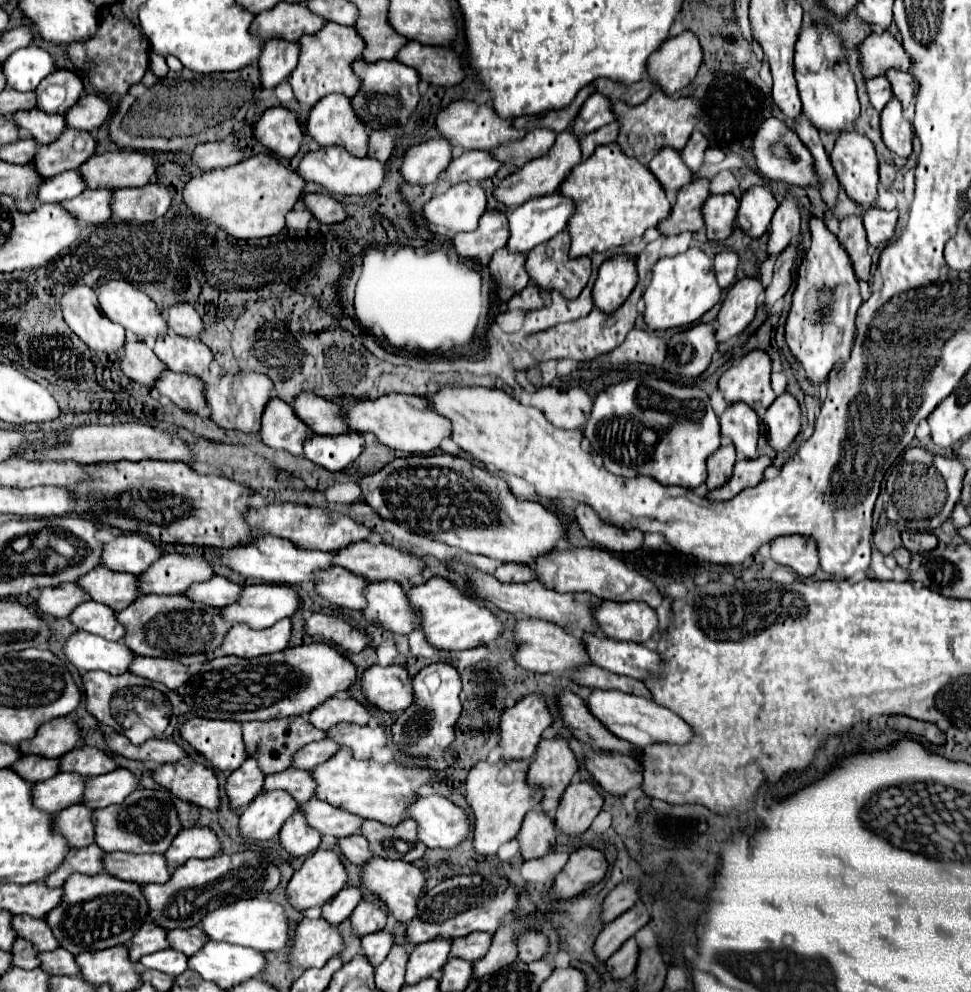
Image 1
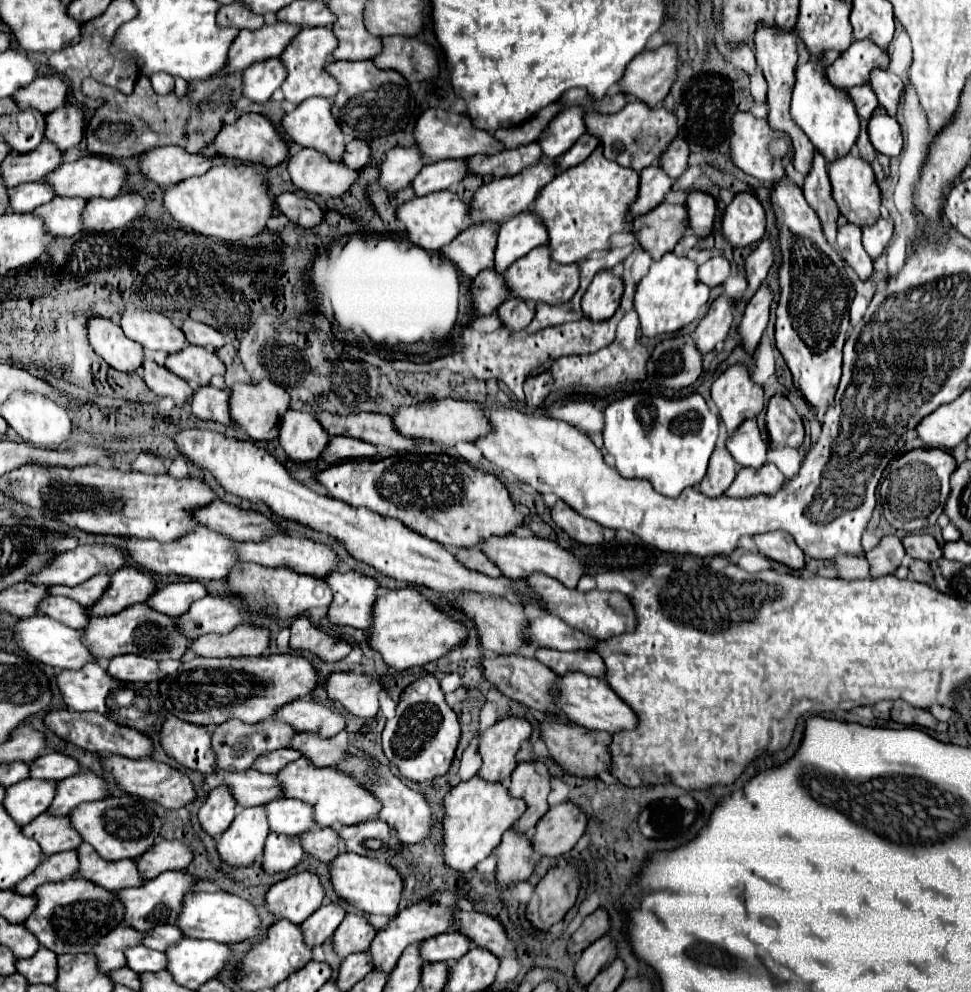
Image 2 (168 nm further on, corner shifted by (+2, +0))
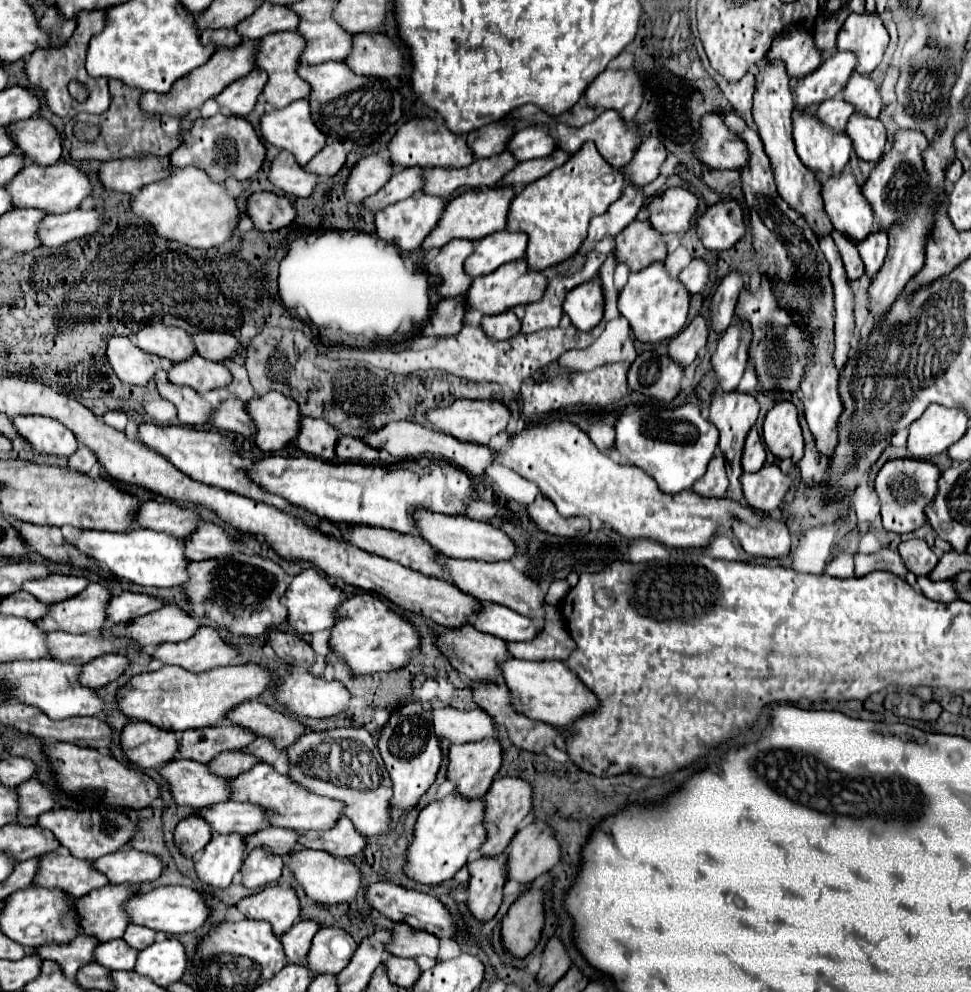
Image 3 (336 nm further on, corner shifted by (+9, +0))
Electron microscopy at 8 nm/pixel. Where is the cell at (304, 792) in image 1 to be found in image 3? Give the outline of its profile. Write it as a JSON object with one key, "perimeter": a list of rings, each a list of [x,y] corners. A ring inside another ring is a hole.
{"perimeter":[[[191,759],[169,761],[161,775],[169,781],[175,803],[191,805],[193,809],[211,807],[231,799],[231,785],[227,777],[215,775],[207,765],[199,765]]]}

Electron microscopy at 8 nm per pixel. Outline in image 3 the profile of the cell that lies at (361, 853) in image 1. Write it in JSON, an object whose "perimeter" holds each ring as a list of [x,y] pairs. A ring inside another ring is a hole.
{"perimeter":[[[269,827],[269,829],[263,829],[255,835],[247,835],[245,839],[247,839],[247,851],[261,845],[261,847],[269,849],[271,853],[277,853],[285,859],[289,853],[303,849],[299,845],[299,833],[291,831],[291,829],[281,829],[281,827]]]}

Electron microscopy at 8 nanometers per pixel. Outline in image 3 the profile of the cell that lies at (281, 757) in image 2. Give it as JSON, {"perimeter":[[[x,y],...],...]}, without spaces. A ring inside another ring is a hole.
{"perimeter":[[[221,753],[219,757],[215,757],[215,761],[211,761],[211,769],[213,773],[217,775],[223,775],[223,777],[237,777],[239,773],[245,773],[249,771],[253,765],[257,765],[259,759],[251,753]]]}

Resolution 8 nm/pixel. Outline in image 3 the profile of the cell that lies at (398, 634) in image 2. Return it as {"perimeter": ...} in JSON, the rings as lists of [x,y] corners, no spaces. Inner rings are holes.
{"perimeter":[[[359,593],[349,597],[341,607],[341,621],[331,629],[331,647],[339,657],[343,657],[349,667],[363,675],[363,673],[377,673],[377,671],[393,671],[405,667],[409,663],[411,651],[421,647],[421,635],[405,617],[395,613],[387,603],[383,603],[375,593]]]}

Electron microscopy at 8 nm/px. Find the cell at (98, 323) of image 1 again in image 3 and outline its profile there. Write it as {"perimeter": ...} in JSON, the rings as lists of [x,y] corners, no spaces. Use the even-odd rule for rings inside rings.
{"perimeter":[[[125,335],[109,337],[105,355],[115,375],[131,385],[147,385],[159,369],[159,359],[155,361],[151,355],[143,353]]]}

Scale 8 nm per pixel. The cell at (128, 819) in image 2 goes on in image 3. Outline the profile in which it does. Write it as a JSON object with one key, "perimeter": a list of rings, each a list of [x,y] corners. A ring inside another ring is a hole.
{"perimeter":[[[115,807],[109,809],[101,809],[101,811],[75,811],[75,809],[53,809],[47,811],[39,817],[39,825],[45,829],[51,829],[55,833],[55,837],[59,839],[59,843],[67,849],[71,849],[71,853],[79,859],[87,859],[87,861],[97,861],[103,855],[115,853],[119,849],[123,849],[139,831],[137,823],[131,821],[125,813],[117,811]]]}

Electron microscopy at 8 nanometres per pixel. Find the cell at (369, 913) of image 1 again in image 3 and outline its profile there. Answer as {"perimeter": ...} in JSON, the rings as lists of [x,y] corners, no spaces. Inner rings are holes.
{"perimeter":[[[321,927],[313,937],[313,945],[309,951],[309,971],[319,975],[323,973],[339,973],[347,967],[357,943],[351,933],[341,927]]]}

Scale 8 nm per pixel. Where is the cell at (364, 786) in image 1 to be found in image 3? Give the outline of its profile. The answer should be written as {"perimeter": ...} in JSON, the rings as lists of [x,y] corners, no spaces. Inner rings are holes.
{"perimeter":[[[259,763],[251,771],[241,773],[239,777],[231,779],[231,799],[233,801],[251,801],[259,803],[263,807],[269,807],[277,811],[277,815],[271,817],[273,827],[283,827],[283,829],[293,829],[293,831],[311,831],[311,829],[333,829],[339,817],[343,815],[343,801],[323,797],[317,793],[311,793],[303,785],[291,781],[289,775],[277,773],[271,765]]]}

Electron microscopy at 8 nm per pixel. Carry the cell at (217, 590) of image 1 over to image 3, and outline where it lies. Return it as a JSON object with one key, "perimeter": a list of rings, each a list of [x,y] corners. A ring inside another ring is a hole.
{"perimeter":[[[121,593],[121,595],[113,595],[109,607],[107,607],[107,619],[111,619],[113,623],[129,623],[137,617],[143,617],[147,613],[153,613],[157,609],[161,609],[163,605],[167,605],[165,599],[147,595],[147,593]]]}

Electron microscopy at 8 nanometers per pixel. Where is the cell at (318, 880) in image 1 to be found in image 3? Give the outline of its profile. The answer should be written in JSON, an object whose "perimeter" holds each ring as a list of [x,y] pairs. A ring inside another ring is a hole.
{"perimeter":[[[271,885],[245,897],[237,903],[237,909],[247,919],[265,919],[273,925],[275,933],[283,935],[291,925],[297,923],[301,903],[293,887]]]}

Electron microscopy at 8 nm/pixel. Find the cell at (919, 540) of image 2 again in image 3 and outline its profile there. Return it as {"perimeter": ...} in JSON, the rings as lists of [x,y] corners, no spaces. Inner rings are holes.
{"perimeter":[[[909,539],[899,543],[899,555],[905,561],[905,567],[915,575],[929,575],[939,561],[923,539]]]}

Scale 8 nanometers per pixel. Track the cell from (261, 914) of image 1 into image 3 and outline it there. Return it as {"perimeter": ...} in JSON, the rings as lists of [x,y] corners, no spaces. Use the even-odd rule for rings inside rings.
{"perimeter":[[[157,887],[135,895],[127,905],[127,913],[131,917],[131,923],[145,925],[153,931],[163,931],[169,935],[179,935],[199,931],[207,923],[211,907],[205,901],[205,897],[191,887]]]}

